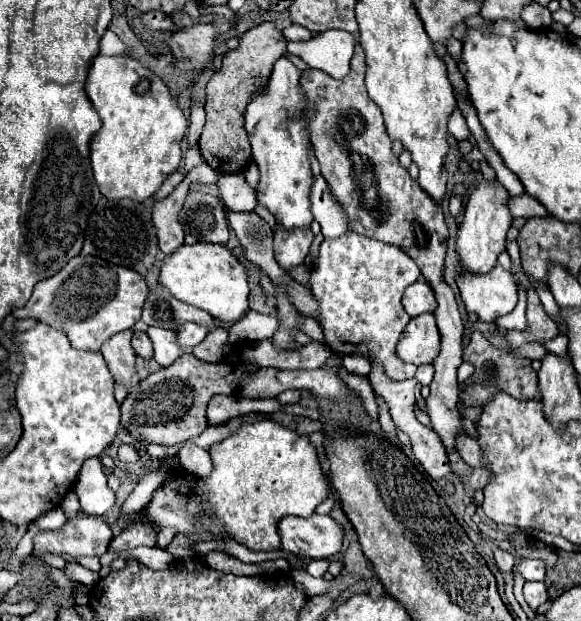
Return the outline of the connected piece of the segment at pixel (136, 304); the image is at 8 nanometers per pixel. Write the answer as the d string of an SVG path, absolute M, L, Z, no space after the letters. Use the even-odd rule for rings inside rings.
M74 257L56 275L40 281L24 307L14 307L16 319L36 319L66 333L74 349L98 351L100 345L124 329L134 327L142 315L148 285L134 269L108 263L100 257Z

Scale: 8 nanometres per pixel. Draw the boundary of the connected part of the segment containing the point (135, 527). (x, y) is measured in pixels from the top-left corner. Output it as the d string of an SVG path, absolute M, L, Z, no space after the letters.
M136 519L134 523L128 523L126 529L118 535L118 537L112 537L110 545L108 545L108 551L112 553L118 553L118 551L126 551L126 549L134 549L138 545L156 545L154 541L154 527L148 525L146 521L140 521Z

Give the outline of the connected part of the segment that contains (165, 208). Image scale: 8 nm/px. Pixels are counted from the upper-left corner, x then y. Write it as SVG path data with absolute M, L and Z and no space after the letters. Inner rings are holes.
M186 177L168 197L154 203L152 223L158 235L158 247L164 253L172 253L178 249L180 243L184 243L184 231L178 221L178 211L182 209L188 191L190 191L190 179Z

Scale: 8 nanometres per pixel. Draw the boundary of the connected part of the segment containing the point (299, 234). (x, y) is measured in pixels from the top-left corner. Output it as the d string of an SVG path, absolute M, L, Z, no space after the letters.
M278 225L274 233L274 255L280 267L284 271L290 271L290 267L304 263L310 251L312 239L314 239L314 233L310 231L310 227L286 231Z

